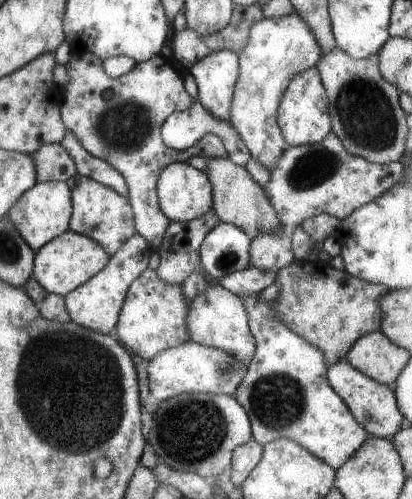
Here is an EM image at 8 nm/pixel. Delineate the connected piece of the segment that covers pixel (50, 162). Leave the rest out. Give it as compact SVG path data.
M52 143L35 152L39 164L39 183L50 181L71 181L79 175L79 164L65 144Z

